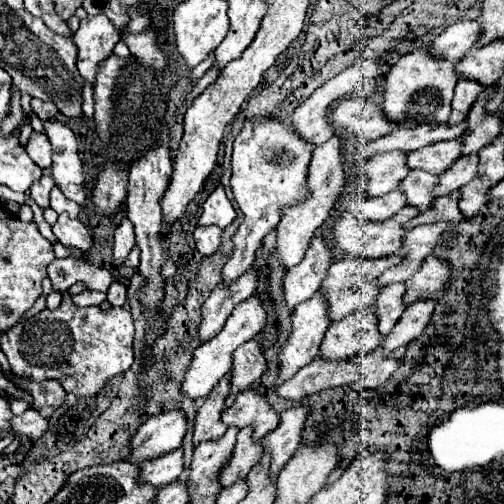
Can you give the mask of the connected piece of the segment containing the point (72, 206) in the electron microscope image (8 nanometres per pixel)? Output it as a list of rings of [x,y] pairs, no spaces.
[[[52,188],[52,192],[50,192],[50,206],[52,206],[58,214],[60,214],[60,212],[68,212],[68,216],[72,216],[72,218],[76,218],[78,212],[80,212],[80,206],[78,206],[76,202],[68,200],[68,198],[60,192],[60,188]]]

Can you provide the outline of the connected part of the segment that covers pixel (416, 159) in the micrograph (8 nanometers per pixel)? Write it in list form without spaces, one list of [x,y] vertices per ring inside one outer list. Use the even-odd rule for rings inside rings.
[[[442,140],[428,144],[406,158],[408,170],[424,170],[438,176],[460,158],[460,140]]]

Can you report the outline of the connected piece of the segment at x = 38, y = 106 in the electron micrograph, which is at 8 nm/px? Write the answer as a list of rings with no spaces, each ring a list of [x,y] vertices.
[[[32,98],[32,110],[38,114],[40,120],[48,120],[58,114],[58,108],[52,100],[40,100],[40,98]]]

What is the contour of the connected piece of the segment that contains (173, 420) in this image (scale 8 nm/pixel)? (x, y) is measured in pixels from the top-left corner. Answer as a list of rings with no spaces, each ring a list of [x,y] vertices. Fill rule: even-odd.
[[[180,410],[150,416],[130,438],[128,460],[132,464],[142,464],[146,460],[154,460],[168,452],[174,452],[176,448],[180,448],[184,434],[186,416]]]

